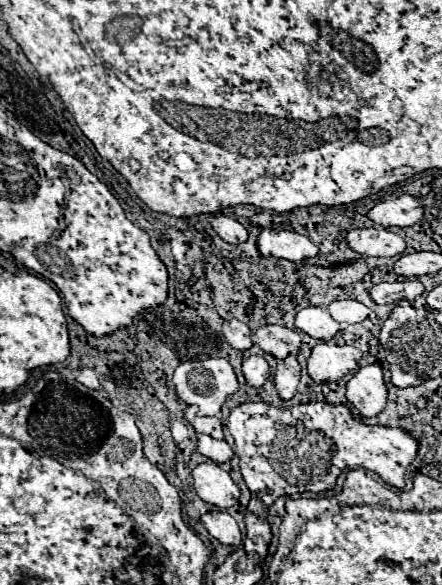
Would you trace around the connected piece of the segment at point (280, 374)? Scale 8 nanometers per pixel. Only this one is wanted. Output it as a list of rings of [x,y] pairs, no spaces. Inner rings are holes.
[[[287,355],[285,359],[281,359],[277,363],[275,369],[275,387],[281,399],[291,399],[297,391],[299,385],[299,377],[301,377],[301,367],[295,355]]]

